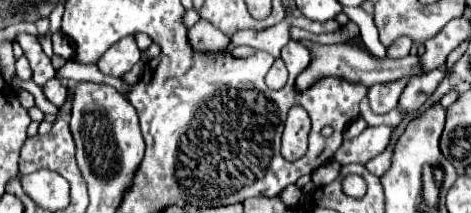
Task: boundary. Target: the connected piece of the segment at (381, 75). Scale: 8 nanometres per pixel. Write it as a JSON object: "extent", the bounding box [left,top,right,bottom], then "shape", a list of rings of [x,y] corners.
{"extent":[295,41,419,91],"shape":[[[299,41],[303,43],[309,51],[311,51],[311,65],[295,79],[295,89],[297,91],[305,91],[309,85],[313,85],[315,81],[319,81],[321,77],[343,77],[351,83],[361,83],[365,87],[371,87],[371,85],[377,85],[377,83],[387,83],[387,81],[395,81],[395,79],[401,79],[405,75],[413,75],[419,71],[419,57],[415,55],[409,55],[409,57],[403,57],[403,59],[373,59],[371,55],[367,53],[361,53],[361,49],[355,49],[355,47],[349,47],[345,43],[335,43],[335,45],[317,45],[317,43],[311,43],[311,41]]]}

